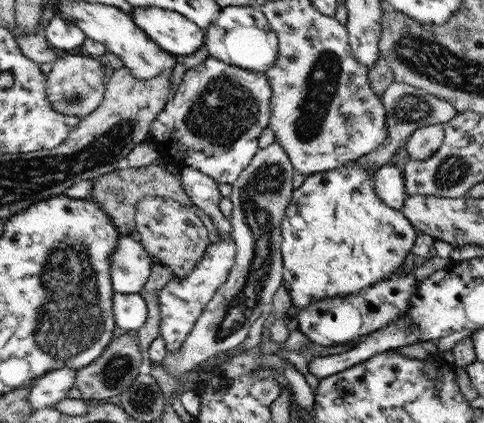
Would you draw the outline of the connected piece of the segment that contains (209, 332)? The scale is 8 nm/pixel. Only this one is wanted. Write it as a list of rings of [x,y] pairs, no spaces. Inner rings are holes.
[[[273,142],[265,148],[258,148],[250,164],[230,184],[228,199],[232,202],[232,211],[228,221],[235,247],[233,267],[212,294],[178,350],[169,350],[162,358],[161,364],[167,374],[176,377],[193,370],[217,352],[236,347],[246,337],[259,314],[270,312],[273,295],[282,283],[280,224],[292,193],[294,173],[283,148]]]

